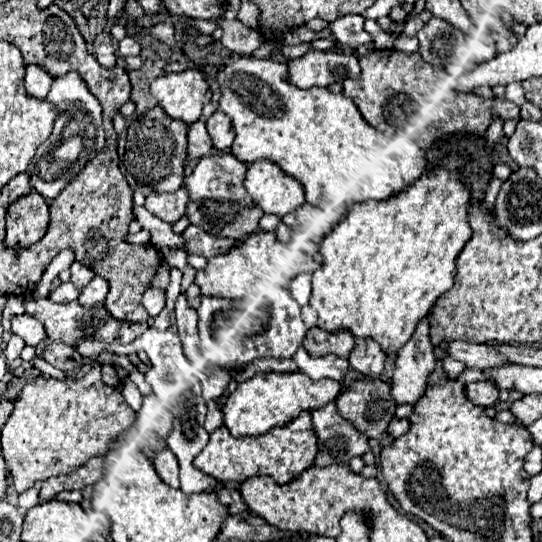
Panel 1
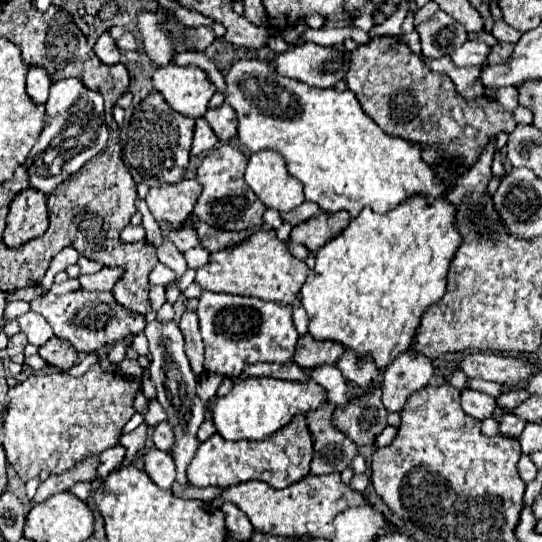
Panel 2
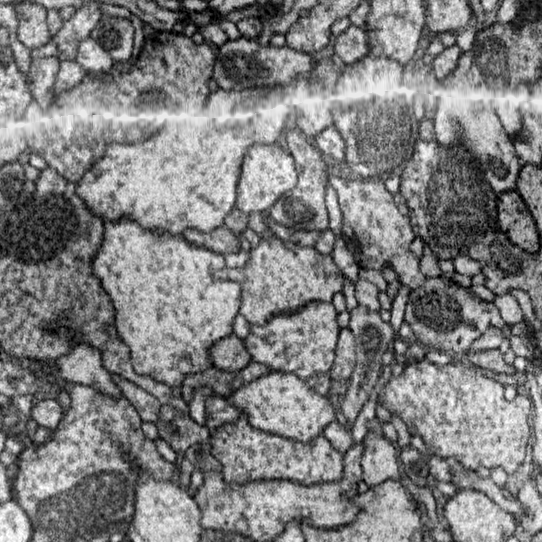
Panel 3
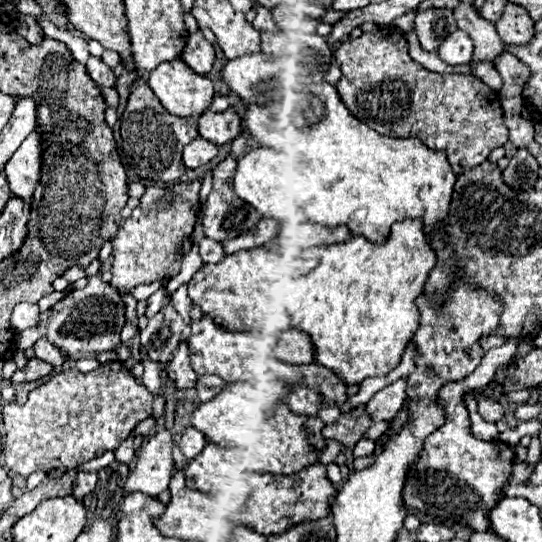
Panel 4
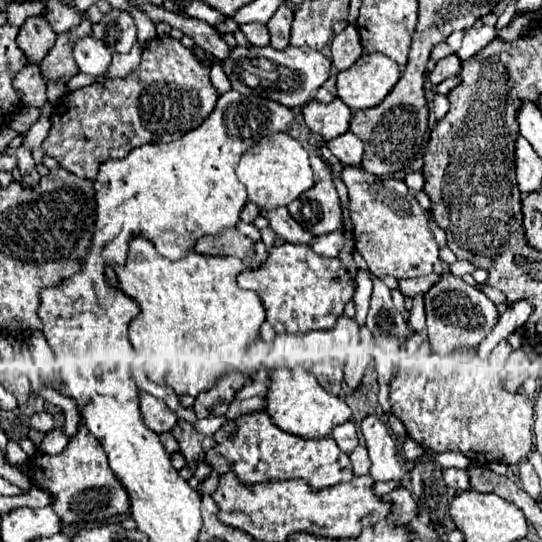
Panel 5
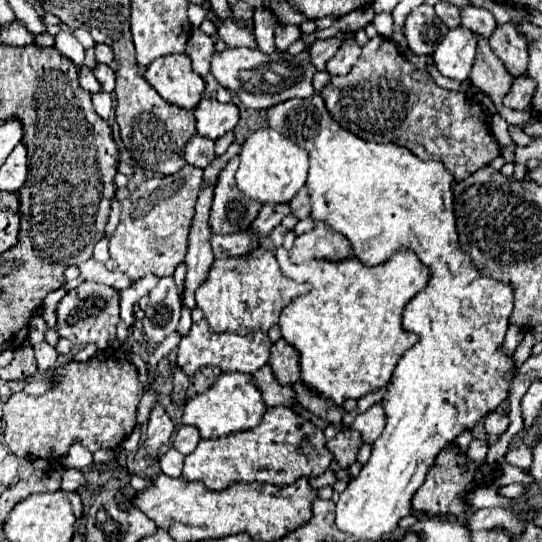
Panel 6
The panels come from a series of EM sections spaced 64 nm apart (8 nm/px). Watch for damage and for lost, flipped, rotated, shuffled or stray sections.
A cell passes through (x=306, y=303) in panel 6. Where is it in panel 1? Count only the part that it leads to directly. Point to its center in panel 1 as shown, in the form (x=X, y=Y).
(x=383, y=269)

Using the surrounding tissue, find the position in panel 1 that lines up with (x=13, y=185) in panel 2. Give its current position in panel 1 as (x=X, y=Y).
(x=9, y=191)

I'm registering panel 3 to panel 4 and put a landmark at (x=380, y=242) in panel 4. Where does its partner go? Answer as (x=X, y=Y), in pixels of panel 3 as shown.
(x=153, y=249)

